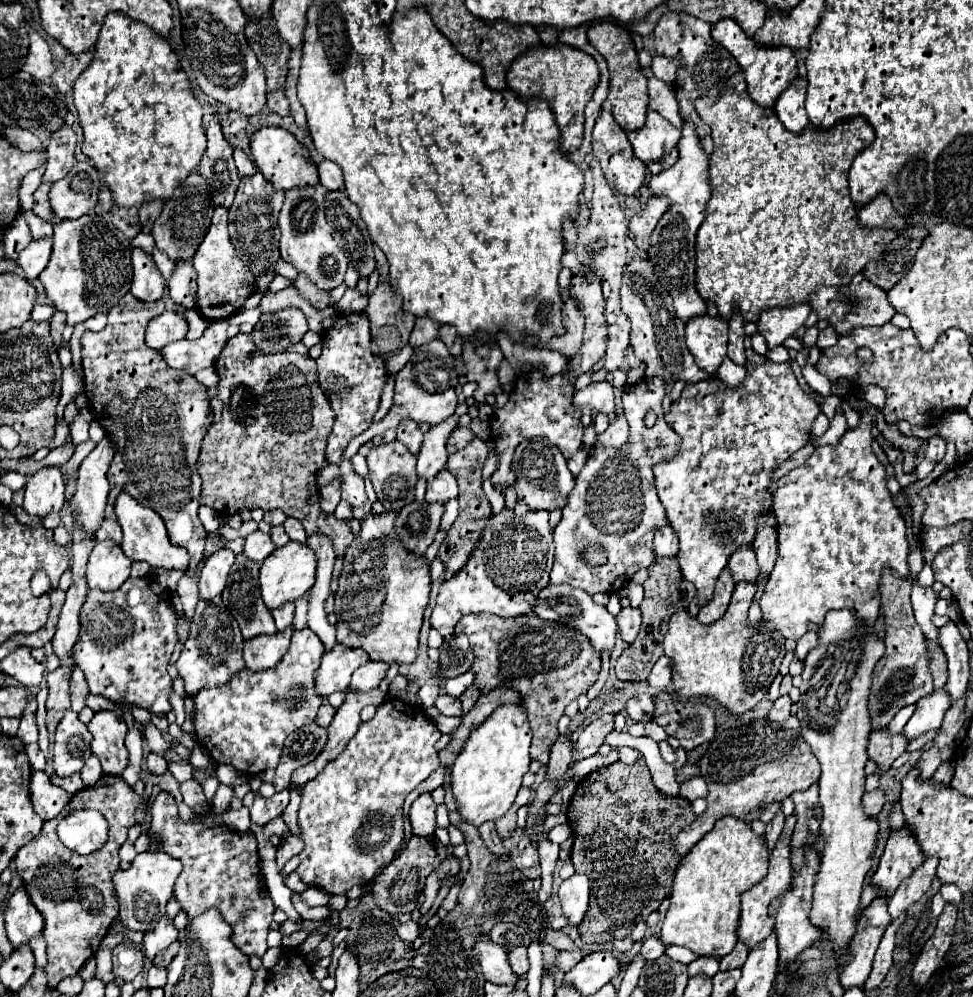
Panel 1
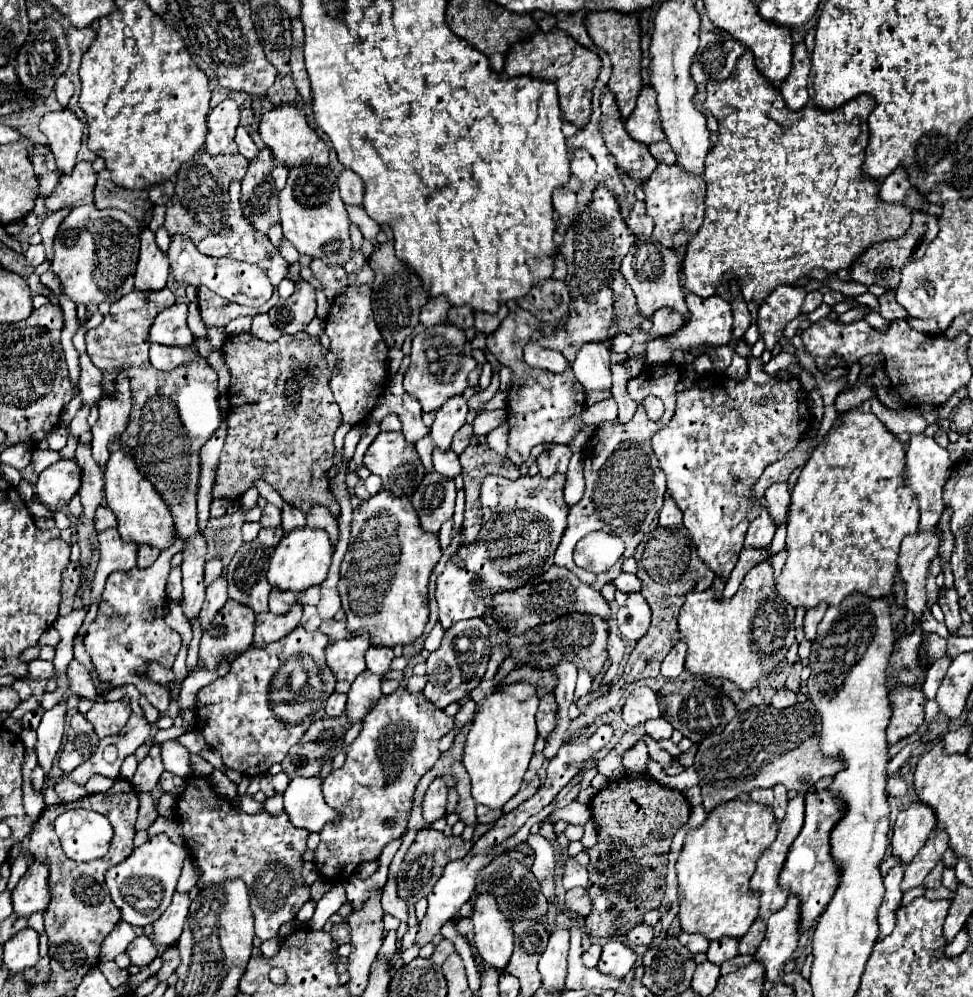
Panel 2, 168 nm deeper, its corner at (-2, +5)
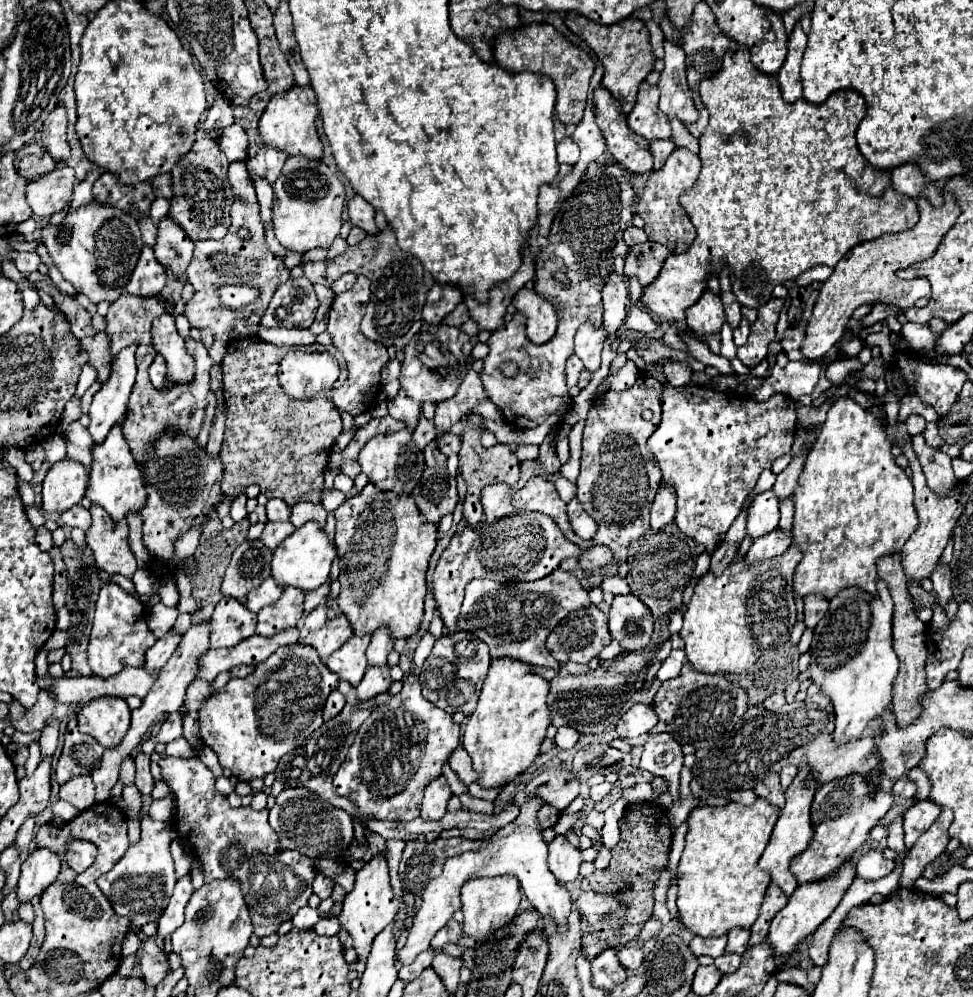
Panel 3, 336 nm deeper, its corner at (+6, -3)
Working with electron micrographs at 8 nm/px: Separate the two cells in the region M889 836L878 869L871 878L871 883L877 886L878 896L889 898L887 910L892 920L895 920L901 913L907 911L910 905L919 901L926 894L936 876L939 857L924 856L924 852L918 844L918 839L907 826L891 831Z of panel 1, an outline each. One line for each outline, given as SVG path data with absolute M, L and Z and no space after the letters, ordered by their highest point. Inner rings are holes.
M907 826L891 831L889 836L878 869L871 878L871 883L877 886L877 895L887 898L894 895L900 883L910 877L925 858L918 839Z
M925 856L922 865L918 866L910 877L900 883L894 895L889 898L887 907L892 920L897 919L901 913L907 911L910 905L919 901L926 894L939 865L939 857Z

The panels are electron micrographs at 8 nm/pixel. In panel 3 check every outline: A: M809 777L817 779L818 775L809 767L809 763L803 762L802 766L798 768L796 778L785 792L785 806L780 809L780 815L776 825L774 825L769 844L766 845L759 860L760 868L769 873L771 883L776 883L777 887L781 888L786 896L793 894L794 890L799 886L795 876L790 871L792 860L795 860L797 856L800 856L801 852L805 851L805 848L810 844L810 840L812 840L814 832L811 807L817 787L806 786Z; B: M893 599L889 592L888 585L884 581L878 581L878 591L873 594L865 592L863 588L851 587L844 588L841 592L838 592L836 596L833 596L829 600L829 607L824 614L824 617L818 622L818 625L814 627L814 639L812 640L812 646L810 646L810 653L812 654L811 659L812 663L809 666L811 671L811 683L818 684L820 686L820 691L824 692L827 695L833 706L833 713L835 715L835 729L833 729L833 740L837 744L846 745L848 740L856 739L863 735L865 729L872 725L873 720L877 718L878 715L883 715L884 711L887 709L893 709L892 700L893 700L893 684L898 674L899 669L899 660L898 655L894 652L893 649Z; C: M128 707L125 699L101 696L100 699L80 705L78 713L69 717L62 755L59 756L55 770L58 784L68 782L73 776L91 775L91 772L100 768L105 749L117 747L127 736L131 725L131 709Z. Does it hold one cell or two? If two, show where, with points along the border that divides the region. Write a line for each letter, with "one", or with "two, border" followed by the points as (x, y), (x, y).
A: one
B: one
C: two, border (75, 715), (77, 727), (83, 733), (90, 734), (105, 748)

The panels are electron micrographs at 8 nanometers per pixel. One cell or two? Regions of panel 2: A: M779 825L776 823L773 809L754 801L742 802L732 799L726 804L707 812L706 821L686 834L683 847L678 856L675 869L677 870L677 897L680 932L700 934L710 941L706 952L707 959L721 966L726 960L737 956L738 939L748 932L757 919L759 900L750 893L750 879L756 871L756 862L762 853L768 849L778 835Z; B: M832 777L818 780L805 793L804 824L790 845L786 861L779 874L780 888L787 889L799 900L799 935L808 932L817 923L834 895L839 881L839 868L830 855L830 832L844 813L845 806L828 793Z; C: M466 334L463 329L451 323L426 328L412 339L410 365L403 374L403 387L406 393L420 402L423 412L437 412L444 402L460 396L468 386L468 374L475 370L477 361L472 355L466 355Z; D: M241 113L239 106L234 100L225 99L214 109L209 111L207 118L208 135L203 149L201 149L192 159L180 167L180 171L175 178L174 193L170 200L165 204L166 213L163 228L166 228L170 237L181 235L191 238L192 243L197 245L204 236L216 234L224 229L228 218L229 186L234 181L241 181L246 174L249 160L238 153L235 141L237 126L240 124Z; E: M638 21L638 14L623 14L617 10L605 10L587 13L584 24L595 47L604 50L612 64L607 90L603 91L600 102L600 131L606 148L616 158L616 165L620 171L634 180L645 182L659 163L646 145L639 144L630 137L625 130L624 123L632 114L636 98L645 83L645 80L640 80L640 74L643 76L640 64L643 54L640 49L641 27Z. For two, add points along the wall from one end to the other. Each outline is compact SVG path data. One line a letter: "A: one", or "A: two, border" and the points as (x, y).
A: two, border (737, 939), (724, 935), (710, 941)
B: one
C: one
D: two, border (204, 148), (212, 156), (237, 153)
E: two, border (607, 90), (614, 96), (619, 116), (623, 122)

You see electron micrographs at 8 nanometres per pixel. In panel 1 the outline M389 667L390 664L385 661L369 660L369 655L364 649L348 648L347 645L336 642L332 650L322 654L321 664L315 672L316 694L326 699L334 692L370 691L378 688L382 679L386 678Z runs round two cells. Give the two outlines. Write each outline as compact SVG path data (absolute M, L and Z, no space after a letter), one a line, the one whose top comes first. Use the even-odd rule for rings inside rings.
M336 642L332 650L324 652L315 672L316 694L324 699L334 692L347 692L354 672L369 661L369 655L360 648L348 648Z
M367 661L353 673L349 690L367 692L378 688L382 679L386 678L389 667L390 664L385 663L385 661Z

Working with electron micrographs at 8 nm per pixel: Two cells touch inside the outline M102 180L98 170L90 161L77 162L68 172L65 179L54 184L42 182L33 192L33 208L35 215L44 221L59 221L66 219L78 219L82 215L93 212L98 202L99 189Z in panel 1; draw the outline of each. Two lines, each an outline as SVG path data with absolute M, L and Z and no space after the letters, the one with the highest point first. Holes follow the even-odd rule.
M90 161L77 162L65 179L52 184L49 203L56 221L78 219L93 212L102 180Z
M42 182L35 192L33 192L33 208L35 215L38 215L40 219L44 221L53 222L56 221L54 213L52 212L51 205L49 203L49 191L52 188L52 184Z

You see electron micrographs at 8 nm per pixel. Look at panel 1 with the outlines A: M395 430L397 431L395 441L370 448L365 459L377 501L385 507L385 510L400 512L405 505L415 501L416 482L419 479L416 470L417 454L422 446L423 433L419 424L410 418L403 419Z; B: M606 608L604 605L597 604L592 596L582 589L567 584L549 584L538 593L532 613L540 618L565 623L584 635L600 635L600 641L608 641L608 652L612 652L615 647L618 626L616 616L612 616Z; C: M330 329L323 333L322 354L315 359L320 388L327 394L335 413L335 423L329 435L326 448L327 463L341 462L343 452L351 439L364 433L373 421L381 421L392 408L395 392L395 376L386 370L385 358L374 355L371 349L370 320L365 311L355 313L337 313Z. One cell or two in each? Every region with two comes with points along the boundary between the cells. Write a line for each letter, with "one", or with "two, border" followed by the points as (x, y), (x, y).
A: two, border (396, 440), (399, 440), (410, 452), (416, 455)
B: one
C: two, border (389, 375), (381, 389), (379, 404), (373, 414), (373, 420)

